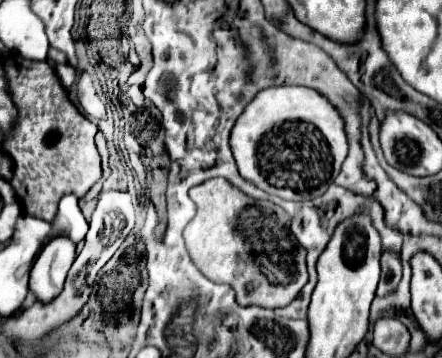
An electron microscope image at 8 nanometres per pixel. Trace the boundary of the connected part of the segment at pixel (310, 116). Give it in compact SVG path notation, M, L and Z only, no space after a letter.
M300 85L260 91L236 119L230 149L240 175L258 189L282 199L306 201L326 193L348 155L344 123L318 91Z

